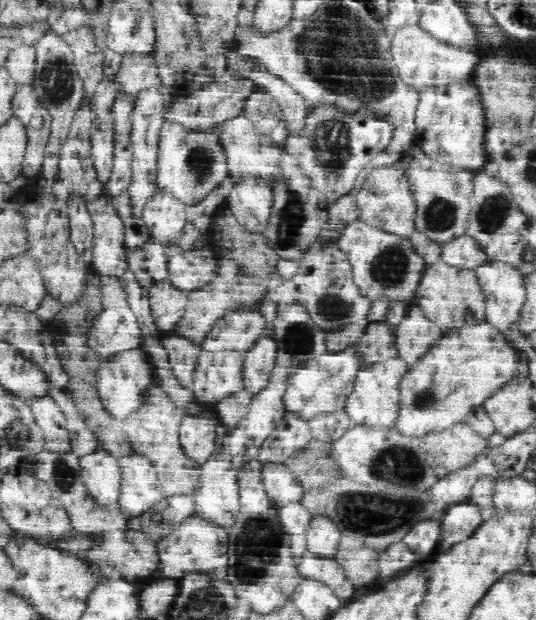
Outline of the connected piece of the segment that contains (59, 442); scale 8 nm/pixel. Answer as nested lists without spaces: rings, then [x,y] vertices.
[[[48,396],[27,400],[35,423],[45,436],[45,448],[54,452],[70,450],[69,431],[65,426],[65,414],[58,403]]]

